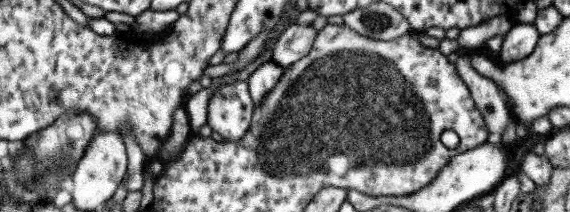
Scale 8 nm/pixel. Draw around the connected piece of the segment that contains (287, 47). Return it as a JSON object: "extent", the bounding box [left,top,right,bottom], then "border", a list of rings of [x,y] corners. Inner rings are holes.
{"extent":[271,24,317,70],"border":[[[290,24],[274,43],[271,61],[284,70],[308,54],[317,31],[309,25]]]}

